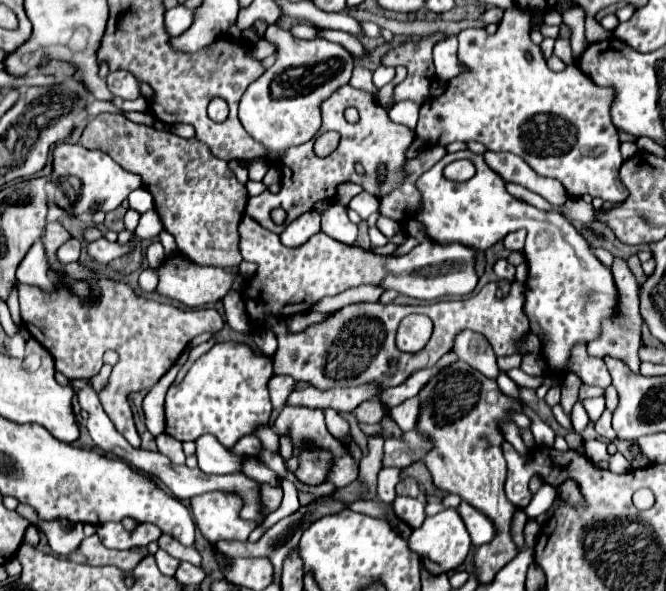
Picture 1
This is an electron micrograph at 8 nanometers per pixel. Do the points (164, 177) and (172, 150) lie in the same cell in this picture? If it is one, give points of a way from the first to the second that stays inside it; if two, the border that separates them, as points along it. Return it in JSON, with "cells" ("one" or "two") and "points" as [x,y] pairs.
{"cells":"one","points":[[170,164]]}

